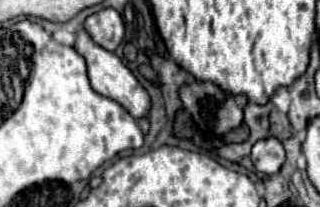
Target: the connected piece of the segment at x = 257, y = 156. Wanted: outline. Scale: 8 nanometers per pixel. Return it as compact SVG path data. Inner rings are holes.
M268 137L258 141L252 147L252 155L250 159L254 161L254 167L264 173L264 175L274 175L280 171L286 155L284 155L284 147L276 137Z

